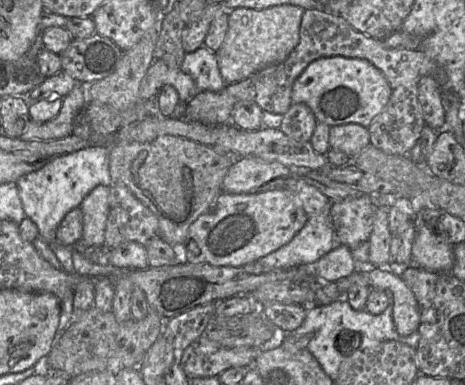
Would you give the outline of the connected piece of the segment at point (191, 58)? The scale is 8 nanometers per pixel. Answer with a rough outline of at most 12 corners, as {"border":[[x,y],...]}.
{"border":[[204,45],[186,53],[180,69],[199,91],[220,91],[215,52]]}

